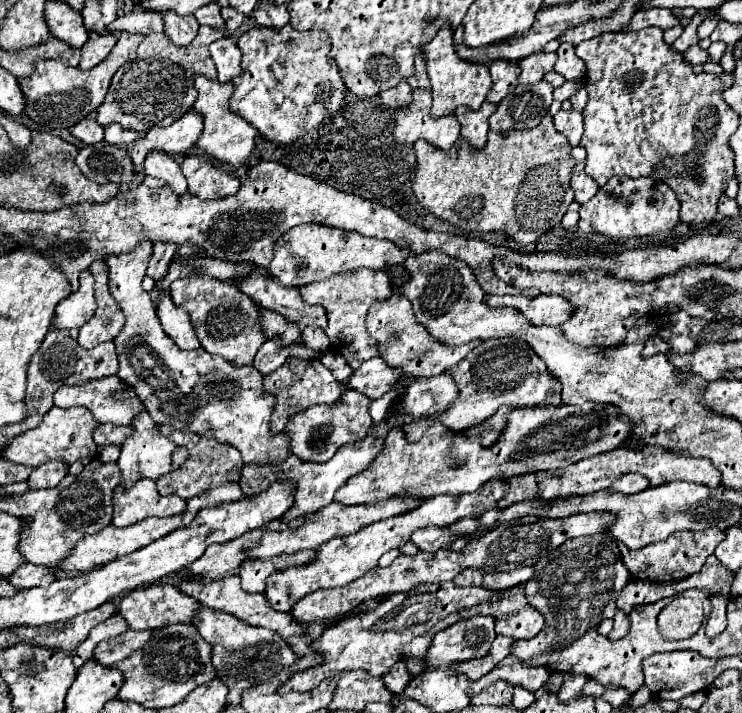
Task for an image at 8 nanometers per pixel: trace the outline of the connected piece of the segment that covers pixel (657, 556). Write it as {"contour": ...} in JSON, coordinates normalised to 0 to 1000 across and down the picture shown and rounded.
{"contour":[[[960,741],[946,746],[911,746],[900,757],[873,763],[871,769],[863,769],[863,771],[846,771],[841,763],[833,763],[833,766],[836,766],[838,788],[854,811],[903,816],[903,813],[916,813],[938,805],[949,794],[949,785],[962,774],[962,769],[973,757],[976,757],[976,746]]]}

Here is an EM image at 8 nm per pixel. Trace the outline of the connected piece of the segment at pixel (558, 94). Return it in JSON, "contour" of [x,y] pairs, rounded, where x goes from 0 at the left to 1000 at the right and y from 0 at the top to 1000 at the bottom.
{"contour":[[[763,112],[755,123],[747,123],[747,140],[755,140],[755,143],[765,140],[782,121],[784,121],[784,115],[765,115]]]}

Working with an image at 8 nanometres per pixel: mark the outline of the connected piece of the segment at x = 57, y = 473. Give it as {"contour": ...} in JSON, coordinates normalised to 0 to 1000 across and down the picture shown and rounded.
{"contour":[[[67,645],[46,656],[43,668],[38,670],[40,684],[54,687],[54,684],[73,684],[81,679],[81,673],[92,665],[92,651],[86,645]]]}

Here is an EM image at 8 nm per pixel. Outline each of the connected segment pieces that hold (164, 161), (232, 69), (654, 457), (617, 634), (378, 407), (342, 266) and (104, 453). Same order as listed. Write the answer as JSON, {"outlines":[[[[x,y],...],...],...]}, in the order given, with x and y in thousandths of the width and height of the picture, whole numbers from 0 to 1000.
{"outlines":[[[[208,210],[197,219],[194,224],[194,241],[199,247],[208,247],[208,250],[218,250],[224,252],[235,269],[240,269],[240,275],[245,275],[248,269],[253,269],[251,264],[251,250],[243,238],[243,230],[224,213],[218,210]]],[[[299,50],[296,56],[286,59],[283,62],[283,76],[286,76],[286,84],[291,87],[296,115],[307,115],[307,112],[313,112],[315,107],[323,104],[326,73],[323,73],[315,53]]],[[[868,626],[865,634],[846,634],[844,628],[830,628],[825,634],[811,634],[798,642],[787,642],[782,648],[765,651],[757,659],[749,659],[747,665],[725,665],[725,696],[728,698],[763,698],[771,693],[798,693],[806,687],[819,684],[827,673],[846,662],[868,665],[876,673],[876,682],[889,682],[908,673],[949,679],[957,684],[970,682],[970,662],[954,642],[919,642],[911,640],[911,634],[900,634],[895,628],[879,628]]],[[[833,856],[830,864],[827,864],[827,881],[825,881],[825,886],[819,889],[819,898],[836,898],[836,895],[841,895],[841,892],[846,889],[846,884],[849,884],[846,861],[838,856]]],[[[528,544],[523,553],[518,553],[518,558],[501,564],[501,569],[499,569],[499,581],[501,581],[504,595],[512,593],[512,589],[518,586],[518,581],[520,581],[520,575],[523,575],[523,567],[528,564],[528,555],[531,555],[531,553],[536,553],[534,544]]],[[[404,314],[399,320],[388,323],[385,328],[380,328],[377,337],[372,337],[369,362],[361,373],[361,384],[383,401],[410,401],[410,398],[418,398],[418,396],[439,393],[442,387],[450,387],[450,384],[474,381],[480,376],[501,376],[501,379],[518,379],[518,381],[523,381],[523,373],[544,376],[544,365],[547,365],[544,353],[536,345],[531,345],[526,337],[493,334],[482,325],[466,325],[466,323],[458,323],[458,320],[442,320],[442,317],[431,317],[431,314]]],[[[137,626],[132,628],[132,637],[135,637],[135,645],[140,648],[156,648],[162,640],[162,626]]]]}

